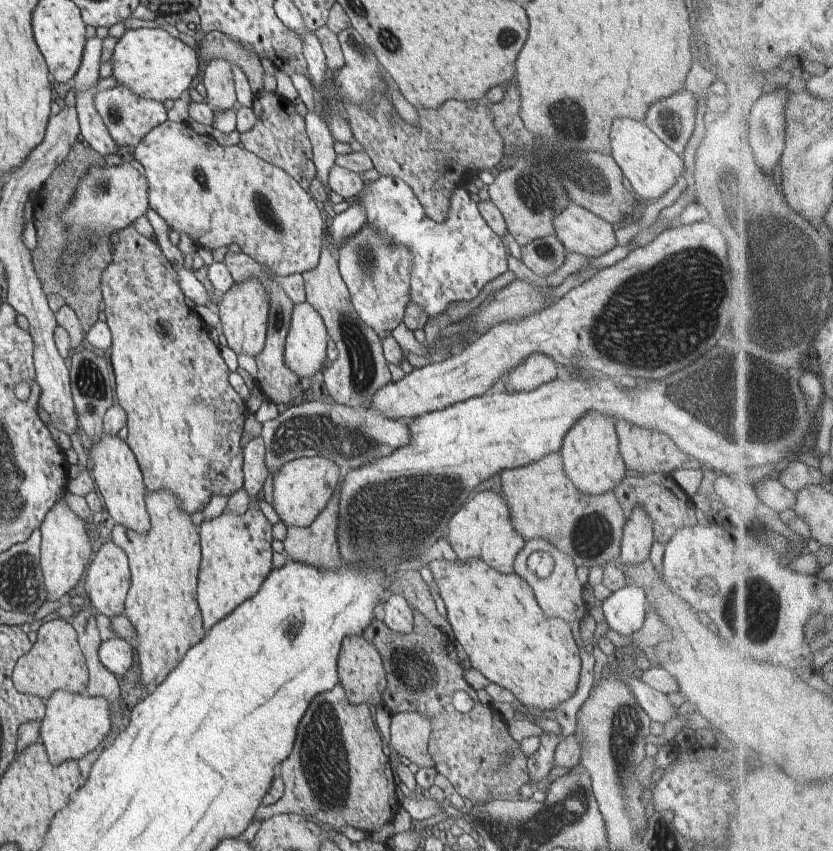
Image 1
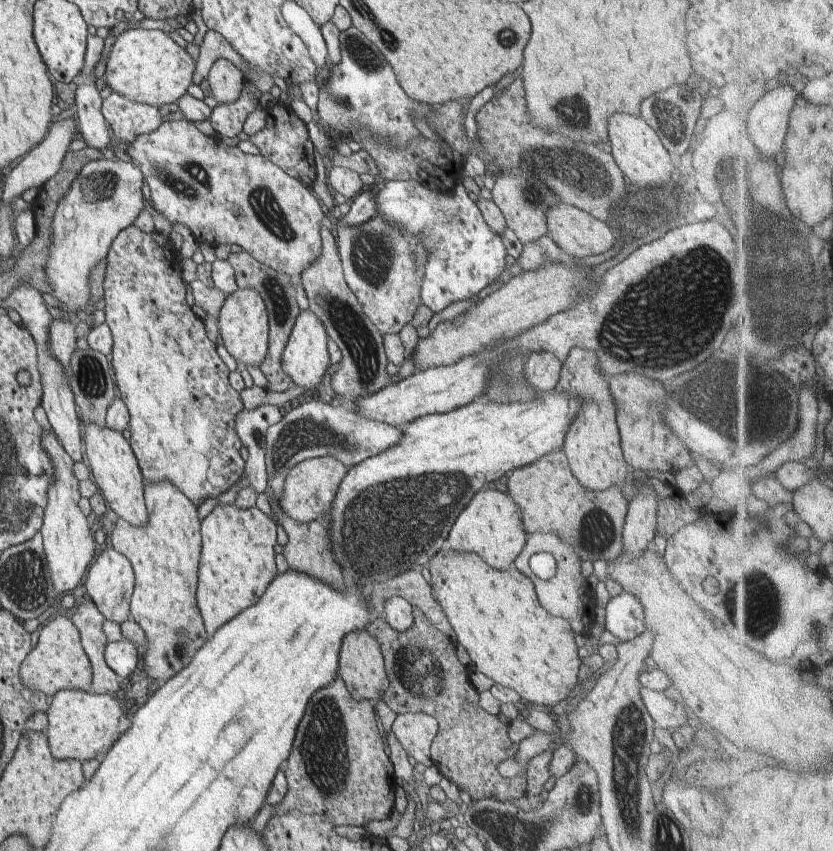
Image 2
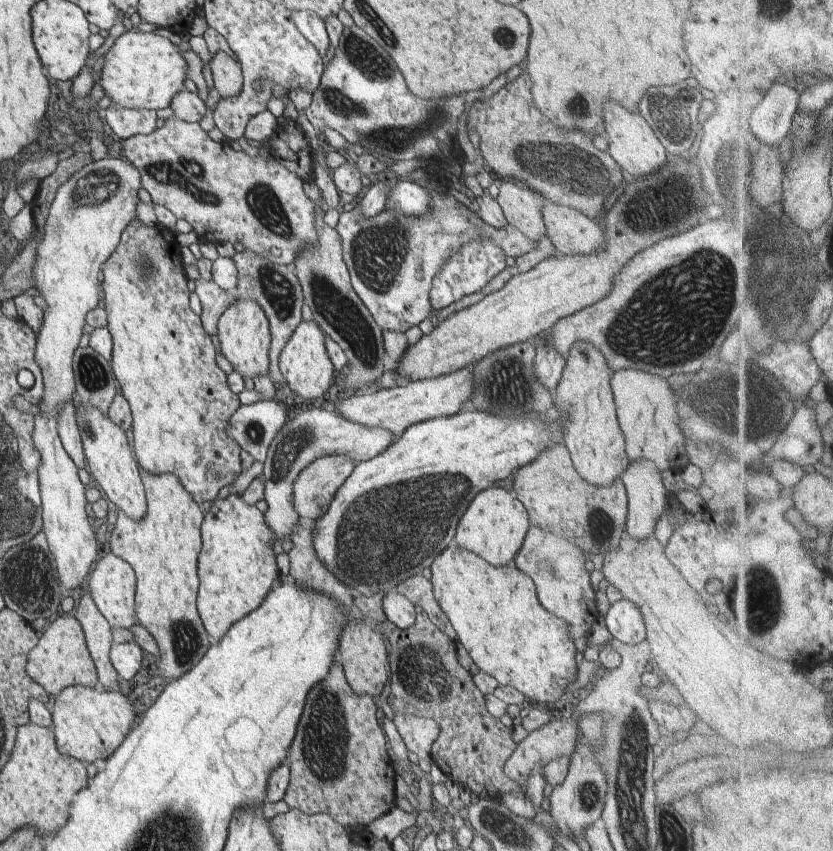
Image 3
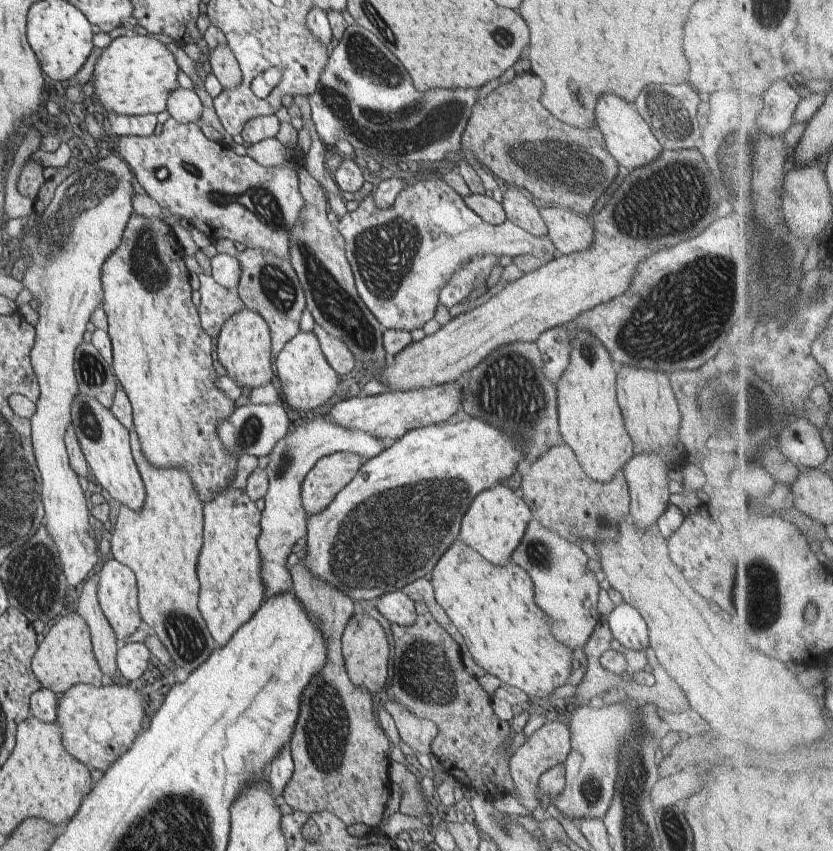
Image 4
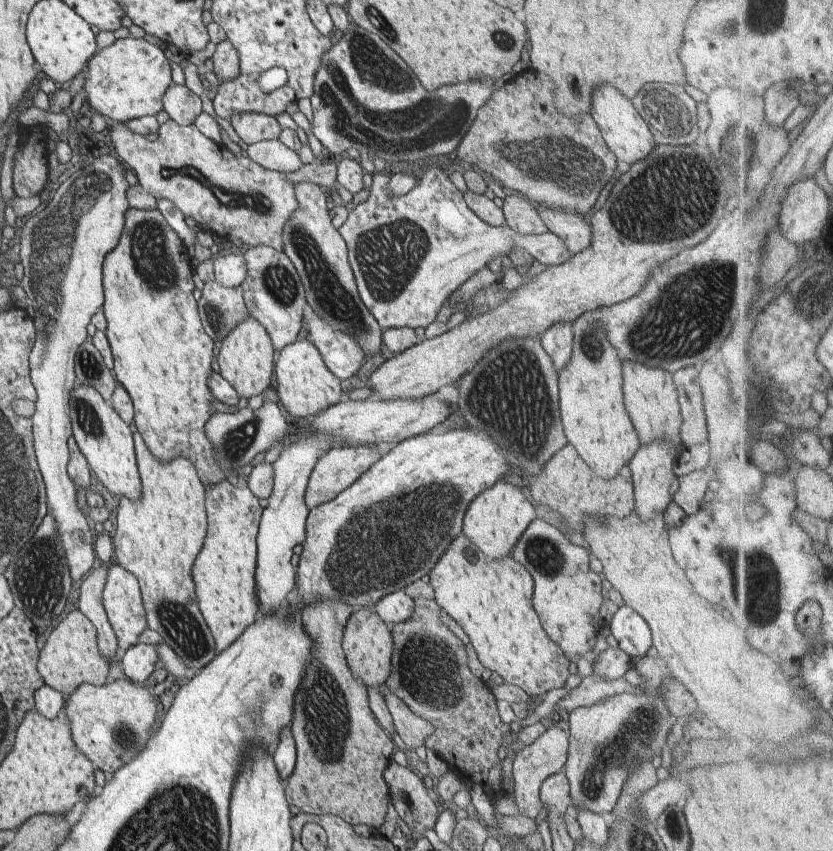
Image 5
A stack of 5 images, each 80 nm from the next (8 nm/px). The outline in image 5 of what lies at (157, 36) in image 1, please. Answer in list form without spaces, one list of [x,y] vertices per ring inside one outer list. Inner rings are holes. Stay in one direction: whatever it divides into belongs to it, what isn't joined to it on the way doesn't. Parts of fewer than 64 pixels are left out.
[[[116,39],[110,46],[92,55],[84,68],[85,102],[88,102],[98,121],[103,116],[117,123],[158,114],[163,109],[163,96],[172,84],[172,70],[161,47],[144,39]]]

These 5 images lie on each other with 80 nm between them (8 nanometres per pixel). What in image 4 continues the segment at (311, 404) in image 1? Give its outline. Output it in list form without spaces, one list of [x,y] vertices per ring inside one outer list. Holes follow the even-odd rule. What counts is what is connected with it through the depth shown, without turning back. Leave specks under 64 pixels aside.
[[[311,414],[304,415],[306,421],[309,421],[306,426],[292,427],[287,435],[279,440],[274,448],[269,453],[270,463],[266,467],[269,476],[269,489],[265,496],[265,508],[261,512],[261,533],[257,538],[257,547],[261,554],[261,579],[265,588],[265,600],[276,595],[282,595],[288,593],[293,588],[293,578],[291,572],[286,567],[286,560],[288,555],[292,552],[292,546],[294,544],[305,540],[307,536],[307,519],[308,516],[305,513],[302,499],[301,499],[301,486],[306,475],[310,472],[311,468],[320,460],[323,456],[329,454],[348,451],[359,454],[364,460],[371,459],[376,455],[379,455],[387,446],[387,442],[371,434],[362,431],[353,431],[350,429],[342,428],[337,424],[331,423],[325,419],[325,416],[318,416],[315,418]]]

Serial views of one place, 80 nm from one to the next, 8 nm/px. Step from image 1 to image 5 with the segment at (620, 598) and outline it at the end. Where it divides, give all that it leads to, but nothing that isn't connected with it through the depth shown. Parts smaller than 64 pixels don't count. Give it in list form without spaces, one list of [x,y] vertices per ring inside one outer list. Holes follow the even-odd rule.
[[[631,606],[620,607],[609,625],[619,647],[632,659],[643,657],[652,648],[650,628]]]

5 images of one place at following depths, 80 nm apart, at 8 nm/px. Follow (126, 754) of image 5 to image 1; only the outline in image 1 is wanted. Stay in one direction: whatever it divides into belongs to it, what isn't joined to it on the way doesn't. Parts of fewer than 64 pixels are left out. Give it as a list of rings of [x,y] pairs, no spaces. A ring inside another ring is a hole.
[[[58,689],[45,701],[45,715],[40,724],[40,740],[53,765],[69,760],[79,761],[102,745],[112,734],[111,704],[104,696],[92,696],[86,692],[71,693]]]

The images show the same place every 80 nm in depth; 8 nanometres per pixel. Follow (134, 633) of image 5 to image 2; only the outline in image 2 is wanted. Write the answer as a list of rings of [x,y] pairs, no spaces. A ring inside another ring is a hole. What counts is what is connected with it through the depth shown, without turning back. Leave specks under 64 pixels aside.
[[[106,547],[90,566],[84,586],[88,596],[94,601],[102,616],[113,623],[121,625],[130,619],[132,593],[135,587],[135,574],[130,561],[114,547]]]

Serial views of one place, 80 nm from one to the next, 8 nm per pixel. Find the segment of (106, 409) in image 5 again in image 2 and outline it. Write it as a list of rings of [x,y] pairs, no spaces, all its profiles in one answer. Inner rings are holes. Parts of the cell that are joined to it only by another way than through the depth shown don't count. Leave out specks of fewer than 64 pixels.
[[[86,423],[84,430],[86,456],[90,464],[90,475],[96,481],[99,493],[119,518],[134,526],[147,523],[148,511],[145,503],[144,478],[136,455],[132,450],[127,434],[114,430],[108,425],[103,427],[94,423]]]

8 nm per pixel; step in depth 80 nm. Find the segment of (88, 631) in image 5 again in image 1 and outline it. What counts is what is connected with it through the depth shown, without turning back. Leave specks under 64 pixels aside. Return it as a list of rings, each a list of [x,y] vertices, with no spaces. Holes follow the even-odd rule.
[[[56,618],[46,624],[37,624],[37,639],[30,652],[21,656],[13,670],[14,686],[27,695],[39,696],[47,701],[53,692],[62,689],[71,693],[84,693],[89,683],[87,662],[79,645],[77,632],[65,618]]]

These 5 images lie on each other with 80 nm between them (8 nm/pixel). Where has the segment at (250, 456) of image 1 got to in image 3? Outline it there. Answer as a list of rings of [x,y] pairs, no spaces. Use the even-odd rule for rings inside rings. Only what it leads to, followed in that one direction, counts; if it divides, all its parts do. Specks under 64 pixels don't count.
[[[276,400],[240,405],[230,417],[226,432],[255,460],[264,462],[269,446],[288,422],[286,407]]]

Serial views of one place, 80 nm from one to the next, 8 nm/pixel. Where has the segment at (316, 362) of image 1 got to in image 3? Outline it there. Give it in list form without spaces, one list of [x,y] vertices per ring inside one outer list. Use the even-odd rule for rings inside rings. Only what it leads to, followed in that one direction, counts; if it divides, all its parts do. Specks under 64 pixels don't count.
[[[312,320],[302,321],[292,333],[279,354],[279,369],[285,381],[284,391],[290,395],[289,403],[294,406],[311,405],[317,398],[322,398],[334,376],[335,368],[324,347],[323,330]]]

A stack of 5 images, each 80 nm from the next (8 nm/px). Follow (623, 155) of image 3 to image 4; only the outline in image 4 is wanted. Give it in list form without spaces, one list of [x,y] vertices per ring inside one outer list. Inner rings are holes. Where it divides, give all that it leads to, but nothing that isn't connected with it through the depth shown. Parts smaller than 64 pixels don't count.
[[[608,93],[606,96],[600,95],[594,116],[596,116],[596,124],[598,124],[600,132],[604,134],[606,149],[620,165],[626,166],[626,168],[638,168],[638,166],[644,166],[644,164],[652,162],[662,152],[662,146],[658,144],[656,136],[650,130],[650,126],[626,102],[626,99],[622,100],[620,96],[614,93]]]

